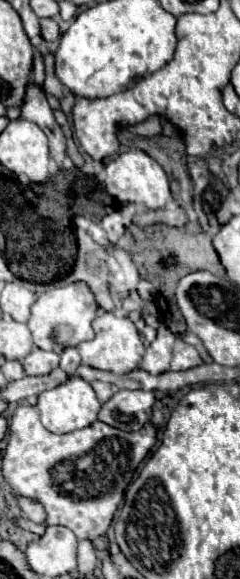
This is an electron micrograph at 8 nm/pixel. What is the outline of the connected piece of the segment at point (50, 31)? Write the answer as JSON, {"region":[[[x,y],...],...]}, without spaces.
{"region":[[[40,19],[40,29],[42,29],[42,37],[46,41],[56,41],[60,37],[58,23],[54,19]]]}

